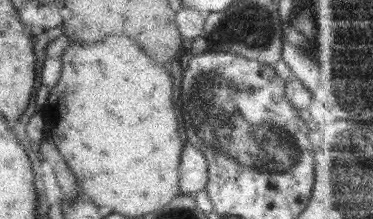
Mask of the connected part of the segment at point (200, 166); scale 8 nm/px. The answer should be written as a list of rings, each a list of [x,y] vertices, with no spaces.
[[[189,144],[183,146],[177,170],[181,194],[193,196],[196,192],[204,190],[207,184],[206,160],[197,148],[191,148]]]

